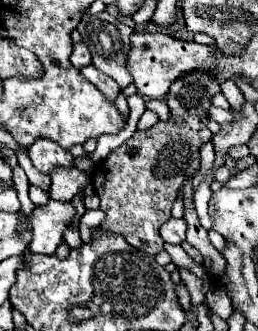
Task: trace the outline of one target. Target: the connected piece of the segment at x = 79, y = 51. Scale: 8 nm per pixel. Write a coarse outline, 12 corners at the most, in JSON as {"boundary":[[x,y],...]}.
{"boundary":[[81,42],[73,48],[71,64],[81,68],[91,64],[91,54]]}

